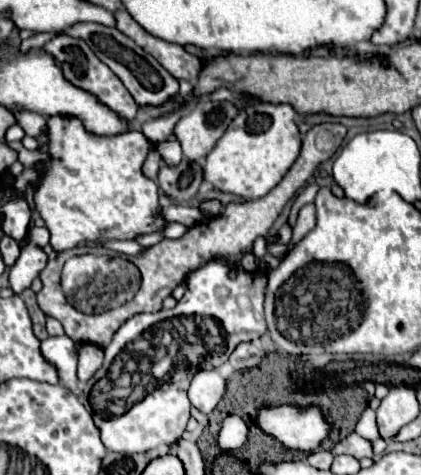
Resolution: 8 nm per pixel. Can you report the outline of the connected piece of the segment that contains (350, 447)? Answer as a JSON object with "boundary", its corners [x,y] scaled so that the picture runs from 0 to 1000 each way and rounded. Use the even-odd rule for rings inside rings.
{"boundary":[[[827,914],[817,926],[808,926],[803,935],[793,935],[793,943],[784,947],[793,960],[803,960],[803,956],[831,956],[831,960],[841,960],[841,964],[884,964],[888,956],[884,956],[884,935],[874,931],[874,926],[865,926],[860,918],[850,918],[850,914]]]}

